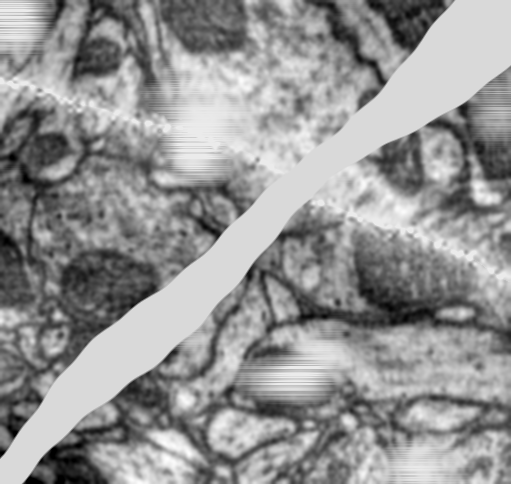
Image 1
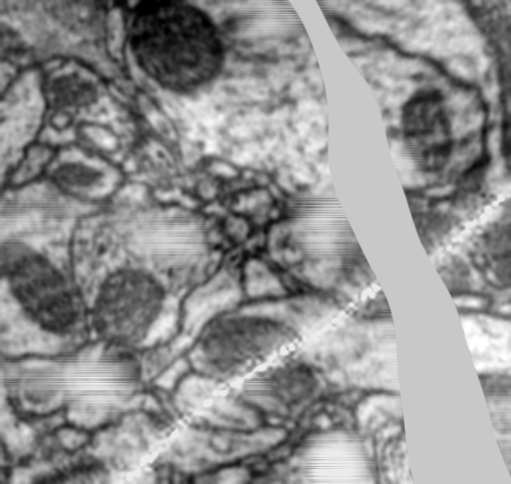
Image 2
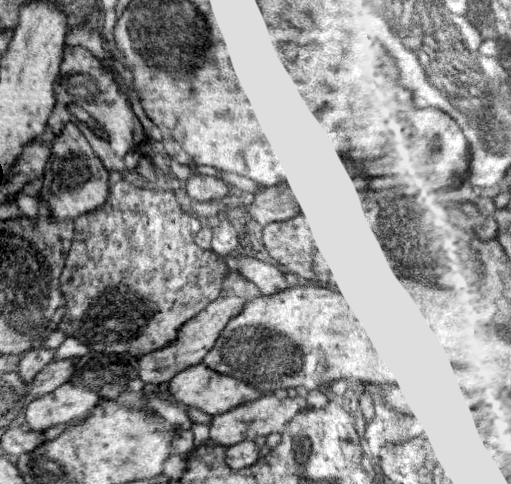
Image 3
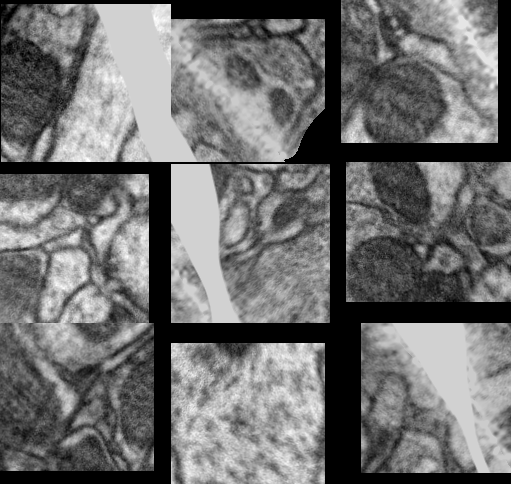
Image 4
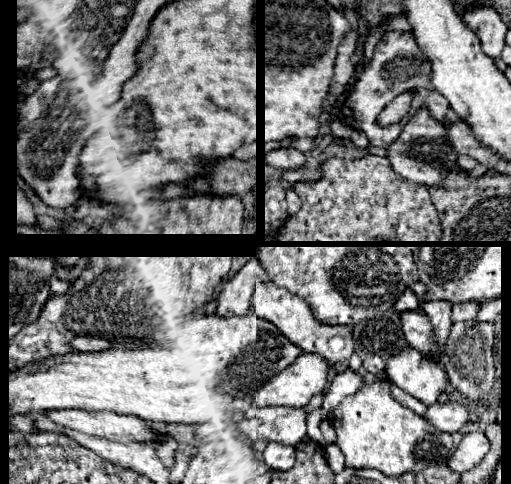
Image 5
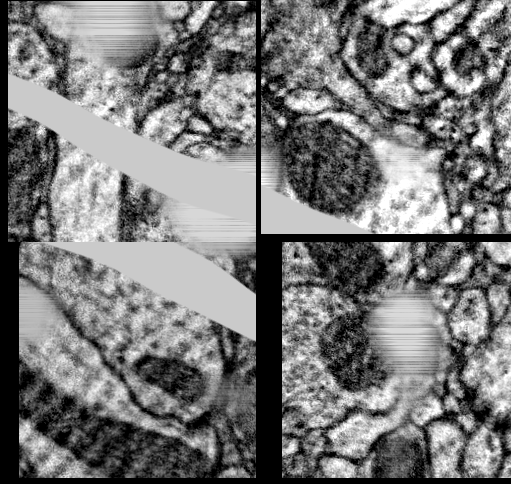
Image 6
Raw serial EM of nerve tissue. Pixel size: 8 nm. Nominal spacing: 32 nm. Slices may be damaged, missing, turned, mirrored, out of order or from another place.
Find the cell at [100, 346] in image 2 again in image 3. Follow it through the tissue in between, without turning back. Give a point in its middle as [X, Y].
[48, 379]

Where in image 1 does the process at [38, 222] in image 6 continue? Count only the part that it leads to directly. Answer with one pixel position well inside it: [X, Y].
[457, 315]

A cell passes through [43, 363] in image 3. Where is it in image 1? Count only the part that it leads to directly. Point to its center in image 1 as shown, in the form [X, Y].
[27, 335]

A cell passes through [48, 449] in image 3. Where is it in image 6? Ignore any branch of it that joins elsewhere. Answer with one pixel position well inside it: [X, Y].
[507, 378]

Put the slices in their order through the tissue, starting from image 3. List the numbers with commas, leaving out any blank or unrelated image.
3, 5, 1, 4, 2, 6

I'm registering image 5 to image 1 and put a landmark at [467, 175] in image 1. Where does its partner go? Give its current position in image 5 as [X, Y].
[80, 176]

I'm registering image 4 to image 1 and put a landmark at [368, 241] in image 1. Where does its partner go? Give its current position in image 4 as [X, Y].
[14, 45]

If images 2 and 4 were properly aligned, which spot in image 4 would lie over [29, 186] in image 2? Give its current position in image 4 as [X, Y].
[313, 185]

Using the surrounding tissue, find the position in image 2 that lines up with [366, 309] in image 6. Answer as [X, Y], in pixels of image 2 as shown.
[92, 317]

